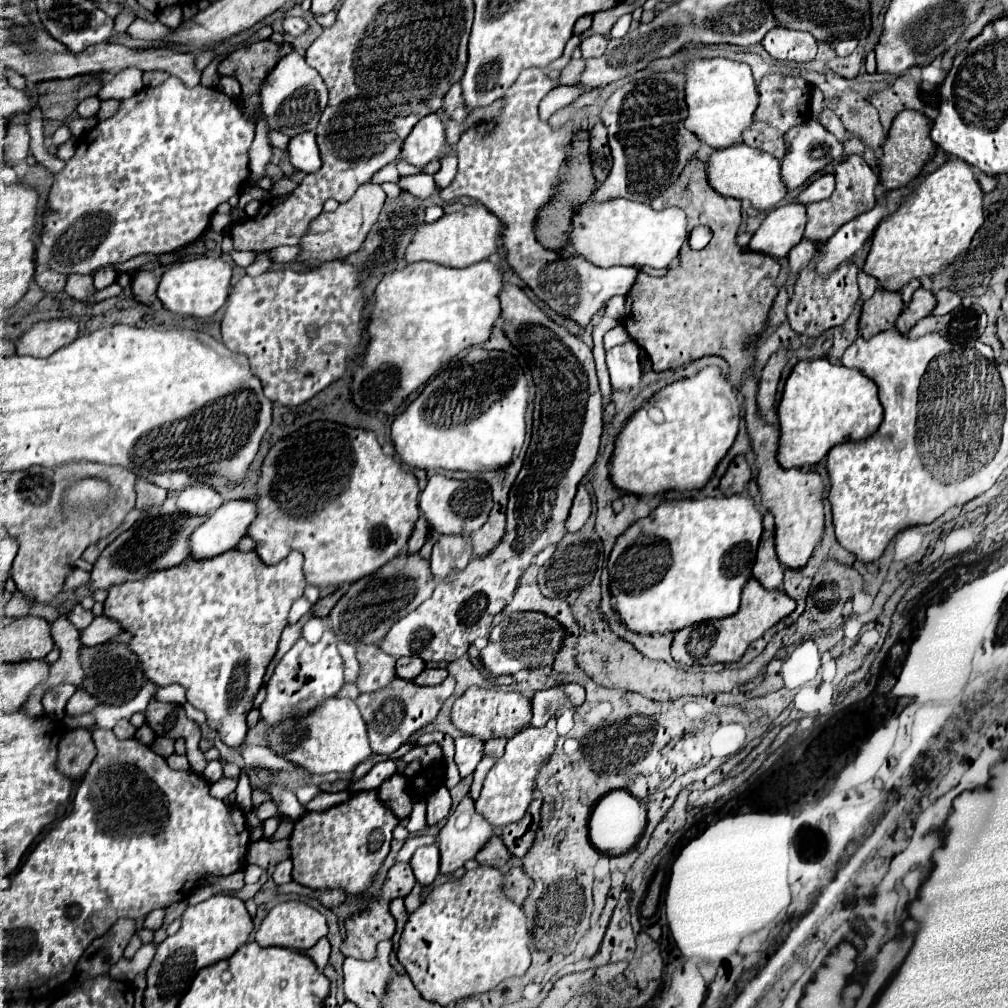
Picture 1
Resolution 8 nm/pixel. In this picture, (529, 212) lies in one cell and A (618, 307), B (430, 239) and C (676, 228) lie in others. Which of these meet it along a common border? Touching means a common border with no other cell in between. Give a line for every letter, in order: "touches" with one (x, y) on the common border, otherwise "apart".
A: touches (612, 296)
B: touches (496, 217)
C: touches (611, 265)

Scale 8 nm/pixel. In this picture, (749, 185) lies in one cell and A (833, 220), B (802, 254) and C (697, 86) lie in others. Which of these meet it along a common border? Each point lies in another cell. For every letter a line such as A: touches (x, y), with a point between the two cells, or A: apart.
A: apart
B: apart
C: touches (728, 146)

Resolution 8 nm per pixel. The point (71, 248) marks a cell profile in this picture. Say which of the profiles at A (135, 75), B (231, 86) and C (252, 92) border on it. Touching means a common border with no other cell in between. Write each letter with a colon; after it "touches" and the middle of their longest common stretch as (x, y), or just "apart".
A: touches (132, 95)
B: touches (227, 94)
C: touches (245, 111)

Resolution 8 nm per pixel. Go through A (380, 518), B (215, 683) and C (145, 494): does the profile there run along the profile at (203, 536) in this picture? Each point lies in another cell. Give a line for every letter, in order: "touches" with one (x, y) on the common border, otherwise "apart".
A: touches (254, 518)
B: touches (211, 557)
C: apart

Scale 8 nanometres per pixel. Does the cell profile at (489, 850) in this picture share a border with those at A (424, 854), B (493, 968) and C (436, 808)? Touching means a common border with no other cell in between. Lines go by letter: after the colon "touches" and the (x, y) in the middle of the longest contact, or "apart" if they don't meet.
A: apart
B: touches (489, 865)
C: apart

